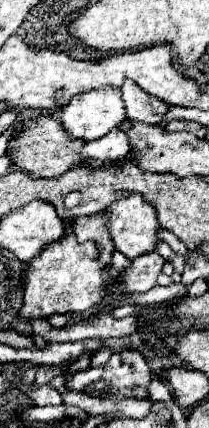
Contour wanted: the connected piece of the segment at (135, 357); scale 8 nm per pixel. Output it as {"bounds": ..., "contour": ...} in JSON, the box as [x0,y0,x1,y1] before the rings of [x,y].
{"bounds":[104,350,152,398],"contour":[[[122,350],[122,354],[112,354],[104,366],[104,380],[110,382],[110,398],[132,396],[134,388],[148,388],[152,380],[152,370],[142,354],[136,350]]]}

